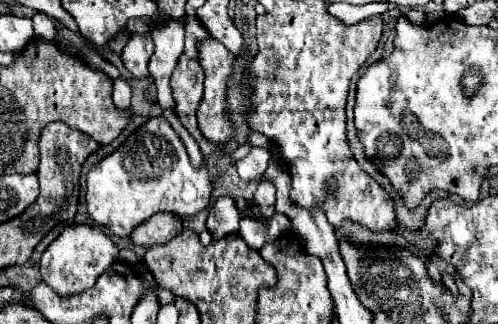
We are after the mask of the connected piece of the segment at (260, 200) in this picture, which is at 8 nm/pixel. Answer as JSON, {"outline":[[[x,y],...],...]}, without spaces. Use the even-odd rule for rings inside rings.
{"outline":[[[261,181],[257,191],[255,191],[255,199],[253,199],[255,209],[269,221],[273,211],[275,211],[275,185],[271,181]]]}

